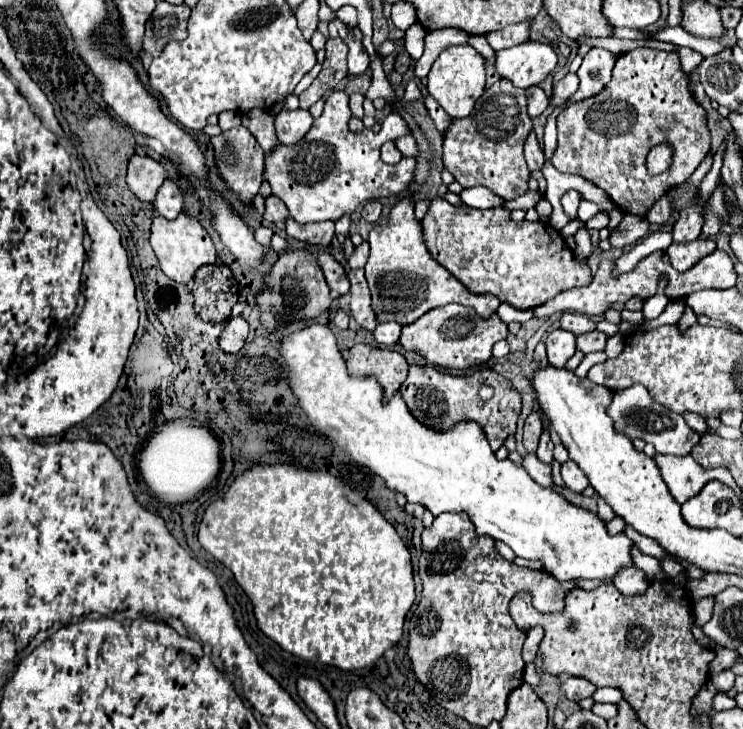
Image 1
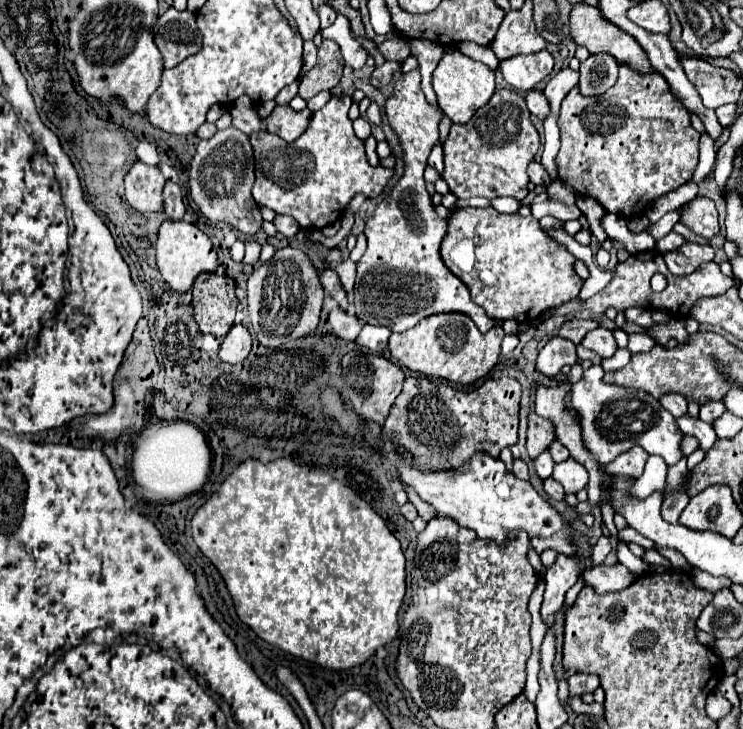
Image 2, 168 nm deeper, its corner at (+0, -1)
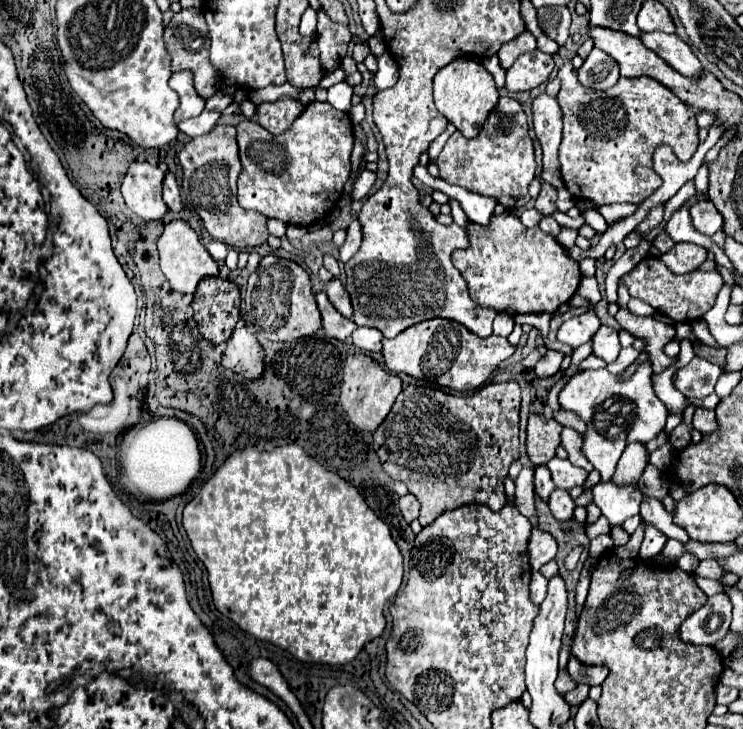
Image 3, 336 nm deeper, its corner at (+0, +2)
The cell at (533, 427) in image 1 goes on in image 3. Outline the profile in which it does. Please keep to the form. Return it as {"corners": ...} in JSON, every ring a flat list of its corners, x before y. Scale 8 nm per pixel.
{"corners":[[546,414,528,416,526,452,532,464,540,466,554,458,554,452,560,446,560,432,562,432,562,426,554,418]]}

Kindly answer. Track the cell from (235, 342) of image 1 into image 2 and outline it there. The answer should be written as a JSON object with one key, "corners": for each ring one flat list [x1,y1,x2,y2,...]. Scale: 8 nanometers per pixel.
{"corners":[[234,325,220,345,220,359,224,363,242,363,252,349,252,337,244,325]]}

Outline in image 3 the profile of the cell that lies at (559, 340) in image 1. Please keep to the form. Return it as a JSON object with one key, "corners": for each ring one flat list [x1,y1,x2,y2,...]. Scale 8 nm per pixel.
{"corners":[[546,350,546,354,540,358,540,362,536,364,534,372,540,376,540,378,548,378,548,376,554,376,558,370,560,370,560,364,564,360,564,354,558,352,558,350]]}

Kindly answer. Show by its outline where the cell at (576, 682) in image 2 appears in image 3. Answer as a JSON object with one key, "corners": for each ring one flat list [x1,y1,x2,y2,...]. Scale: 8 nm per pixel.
{"corners":[[570,656,568,674,570,674,572,680,578,682,578,684,596,686,596,684,602,684,602,682,604,682,604,678,608,676,608,668,606,668,606,666,586,666,586,664,578,662,574,656]]}

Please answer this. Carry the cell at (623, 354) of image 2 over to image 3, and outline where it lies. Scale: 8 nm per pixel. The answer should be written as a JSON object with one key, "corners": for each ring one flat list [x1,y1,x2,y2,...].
{"corners":[[622,348,622,352,620,352,620,356,612,362,612,364,608,364,606,366,606,370,608,372,612,372,612,374,618,374,618,372,622,372,622,370,626,370,634,360,636,360,636,356,638,356,640,352,636,350,636,348]]}

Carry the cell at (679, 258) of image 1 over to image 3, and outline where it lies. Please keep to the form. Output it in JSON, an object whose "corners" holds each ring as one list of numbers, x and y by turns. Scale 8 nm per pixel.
{"corners":[[678,242,670,252,662,254,660,260,672,270,674,274,688,274,696,270,708,256,708,250,690,242]]}

